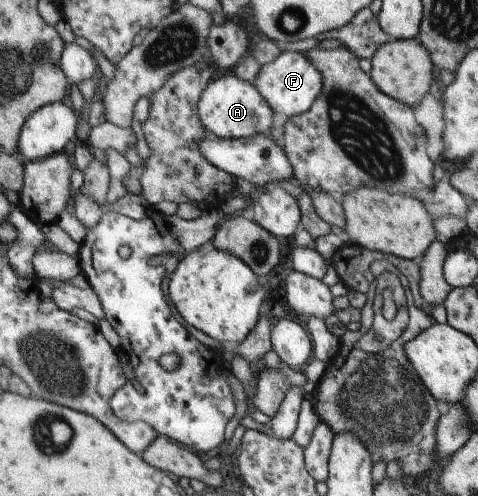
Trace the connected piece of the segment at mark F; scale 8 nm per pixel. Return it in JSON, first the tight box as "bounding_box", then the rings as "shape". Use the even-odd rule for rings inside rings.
{"bounding_box":[255,50,324,119],"shape":[[[286,50],[276,60],[264,65],[255,81],[259,92],[267,99],[275,114],[285,115],[287,119],[310,111],[322,95],[324,83],[322,72],[307,54]]]}

